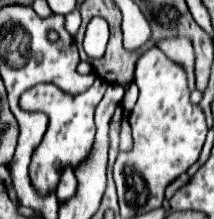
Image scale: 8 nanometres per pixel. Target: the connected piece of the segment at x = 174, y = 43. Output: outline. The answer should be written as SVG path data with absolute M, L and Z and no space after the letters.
M170 38L158 44L158 48L176 64L182 64L185 67L188 76L188 87L190 91L196 89L194 62L195 56L192 54L192 42L188 38Z

